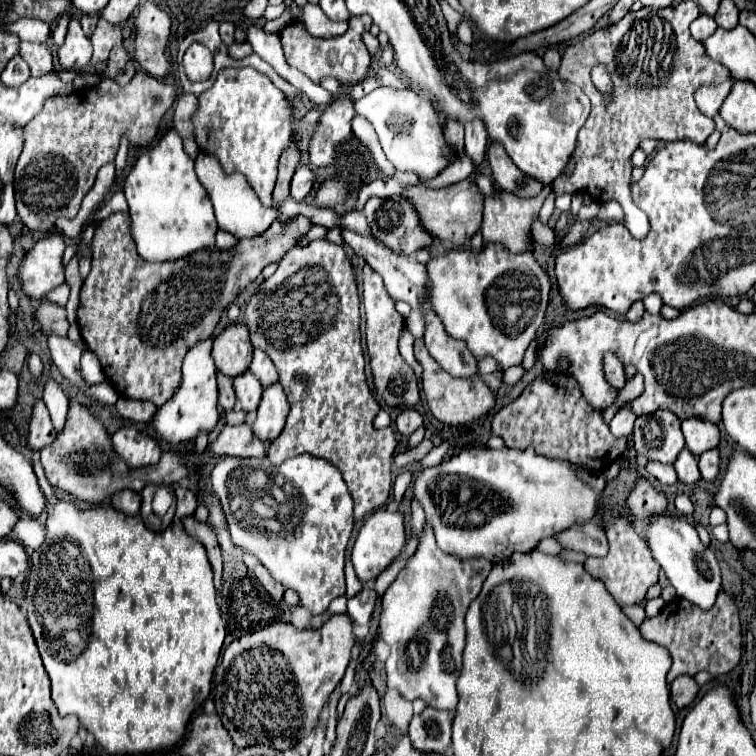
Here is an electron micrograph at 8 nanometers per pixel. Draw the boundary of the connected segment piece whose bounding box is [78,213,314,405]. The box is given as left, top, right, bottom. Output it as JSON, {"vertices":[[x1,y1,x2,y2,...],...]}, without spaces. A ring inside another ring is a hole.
{"vertices":[[112,213,108,219,104,219,98,227,96,227,96,233,94,233,94,239,92,239,92,269,90,269,90,275,86,277,84,285,82,285,82,291,80,291,80,307,78,307,78,327,80,327,80,335,82,339,86,341,88,349,92,353,96,353,96,357,100,359,102,367,104,367,104,373,106,377,116,385,118,393,122,397,128,397,128,399,146,399,146,401,152,401,154,405,162,405,170,395,172,395,172,389,176,389,176,385,180,385,180,367,182,367,182,359,184,355,188,353,188,349,192,345,196,345,198,341,204,341,212,335,222,311,236,299,236,295,248,285,252,283,260,271,270,265,270,263,276,263,280,261,290,249,294,249,298,245,298,241,308,233,308,229,312,227,314,223,310,221,310,217,306,215,296,215,292,217,288,223,282,223,278,219,274,219,274,223,268,227,268,231,264,231,262,235,258,237,244,237,244,239,238,239,238,243,232,247,232,249,218,249,218,247,212,247,212,249,200,249,188,257,182,257,182,259,176,259,176,261,164,261,164,263,150,263,146,259,142,259,138,255,138,249,136,249,136,243,132,239,132,231,130,231,130,217,128,213],[140,317,148,317,148,335,146,335,146,341,144,341,144,335,140,331]]}

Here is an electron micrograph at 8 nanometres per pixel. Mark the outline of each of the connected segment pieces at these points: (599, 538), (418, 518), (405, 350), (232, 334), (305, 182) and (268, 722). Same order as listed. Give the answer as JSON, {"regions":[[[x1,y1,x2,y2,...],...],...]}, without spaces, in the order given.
{"regions":[[[594,521,572,525,572,527,556,533,554,539,562,545,562,549,580,551,580,553,594,555,594,557,604,557,608,553,606,535]],[[412,499,411,502,411,522,418,537,424,533,424,524,426,522,425,513,418,501]],[[404,329,400,335,400,353,402,353,404,361,414,369,416,377,420,379,422,377,422,365,414,357,414,337,408,333,408,329]],[[244,323,228,325,214,339,212,359,216,363,216,369,228,377,238,377,248,371,248,365,252,361,252,343]],[[304,165,298,167,292,177,292,183,290,183,290,197,294,201,302,201,310,193,312,185,314,185,314,173]],[[346,613,332,615,320,629,296,629,290,625,292,623,276,621,256,633,246,633,232,641,222,655,218,671,214,673,216,711,234,745,240,749,248,745,272,745,274,749,280,749,280,743,288,743,288,737,290,741,308,737,318,723,324,703,338,687,350,663,356,637,354,623]]]}

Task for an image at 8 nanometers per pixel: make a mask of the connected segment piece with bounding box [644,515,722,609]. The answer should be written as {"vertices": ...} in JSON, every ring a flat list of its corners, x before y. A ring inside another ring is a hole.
{"vertices":[[660,515,654,517,646,527,644,527,644,537,650,543,654,559,660,563,664,569,666,577,674,585,676,593,700,609,710,609,722,589,722,577,720,577,720,567,716,561,716,555,702,545,694,525,690,525,686,519,676,519,670,515]]}

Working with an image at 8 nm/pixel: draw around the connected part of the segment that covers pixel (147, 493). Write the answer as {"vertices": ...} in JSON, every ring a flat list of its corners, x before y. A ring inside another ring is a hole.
{"vertices":[[148,485,148,487,140,493,140,495,142,495,142,511,140,511,140,515,142,515,144,523,148,525,148,529,152,529,152,531,164,531,164,529,172,523,174,503,172,503,172,507,168,509,168,513,166,513,164,517,158,517,158,515,152,511,152,497,154,497,156,489,158,489,158,487]]}

